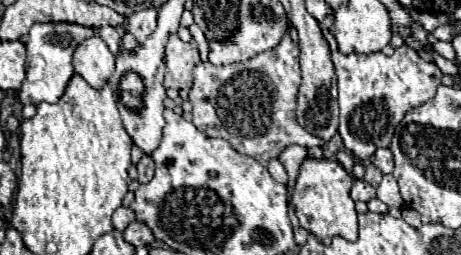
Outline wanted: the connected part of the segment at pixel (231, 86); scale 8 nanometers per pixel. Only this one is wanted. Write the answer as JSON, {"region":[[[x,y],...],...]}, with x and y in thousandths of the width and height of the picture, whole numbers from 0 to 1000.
{"region":[[[616,145],[607,176],[599,176],[586,200],[573,200],[555,216],[542,239],[508,247],[469,263],[456,247],[430,247],[421,263],[421,333],[416,373],[408,373],[408,396],[416,380],[416,482],[451,537],[477,537],[490,545],[516,600],[529,600],[538,616],[551,616],[564,647],[581,647],[586,624],[599,624],[625,569],[655,569],[664,584],[672,576],[698,576],[703,553],[694,537],[672,529],[659,498],[642,475],[642,365],[651,341],[651,255],[646,255],[646,184],[629,145]]]}

